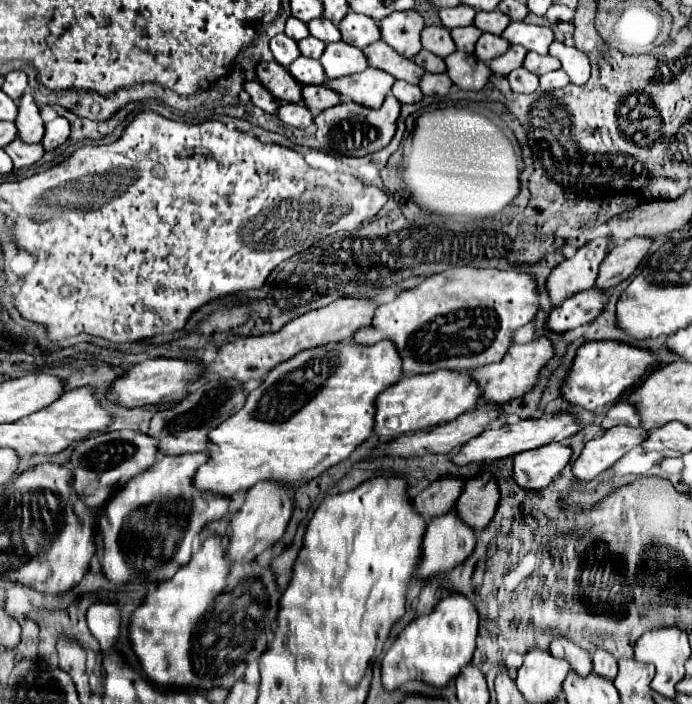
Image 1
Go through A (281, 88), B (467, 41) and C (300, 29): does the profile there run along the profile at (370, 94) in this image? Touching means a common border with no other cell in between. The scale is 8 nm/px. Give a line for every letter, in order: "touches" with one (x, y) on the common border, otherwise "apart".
A: apart
B: apart
C: apart

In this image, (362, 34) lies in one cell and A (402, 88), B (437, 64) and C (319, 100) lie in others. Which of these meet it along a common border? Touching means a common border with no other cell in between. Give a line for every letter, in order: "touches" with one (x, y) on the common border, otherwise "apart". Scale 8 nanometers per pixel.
A: apart
B: apart
C: apart

